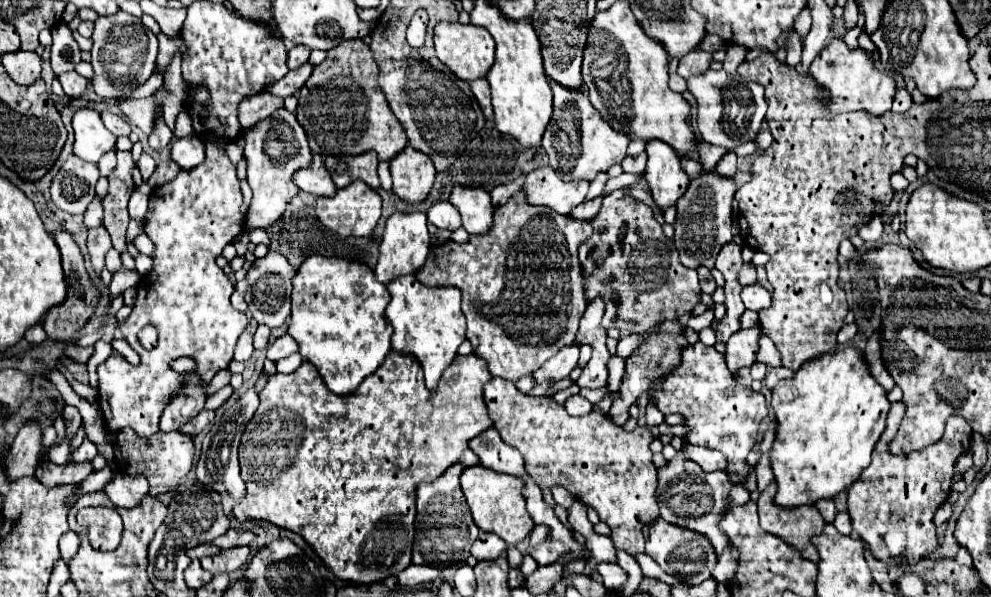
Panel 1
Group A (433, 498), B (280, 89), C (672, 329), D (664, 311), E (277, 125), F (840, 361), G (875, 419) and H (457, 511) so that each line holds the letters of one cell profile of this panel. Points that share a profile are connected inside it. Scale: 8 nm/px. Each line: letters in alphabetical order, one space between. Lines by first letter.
A H
B
C
D
E
F G

